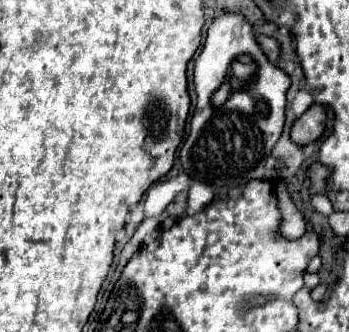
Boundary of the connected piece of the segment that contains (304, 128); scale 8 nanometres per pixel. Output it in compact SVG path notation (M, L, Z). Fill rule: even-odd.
M311 105L291 127L291 141L297 145L309 145L323 135L325 129L323 105Z

